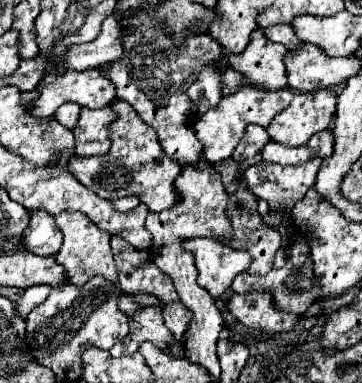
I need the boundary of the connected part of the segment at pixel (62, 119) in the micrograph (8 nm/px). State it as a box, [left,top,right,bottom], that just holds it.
[55,103,81,129]

